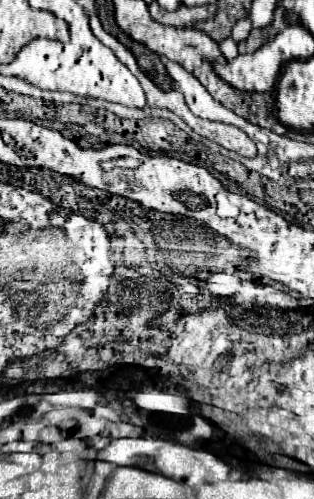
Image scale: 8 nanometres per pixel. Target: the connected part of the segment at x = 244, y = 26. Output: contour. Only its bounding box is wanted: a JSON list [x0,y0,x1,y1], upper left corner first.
[232,17,252,43]

